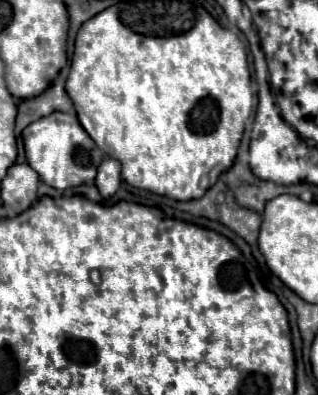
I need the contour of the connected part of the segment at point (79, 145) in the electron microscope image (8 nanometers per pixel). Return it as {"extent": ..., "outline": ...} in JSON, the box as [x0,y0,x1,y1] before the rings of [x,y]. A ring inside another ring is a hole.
{"extent":[23,111,103,189],"outline":[[[53,111],[51,115],[41,117],[39,121],[25,127],[23,139],[25,139],[27,163],[39,173],[43,183],[55,189],[67,189],[83,183],[91,185],[95,181],[95,171],[103,159],[103,151],[83,131],[75,113]]]}

